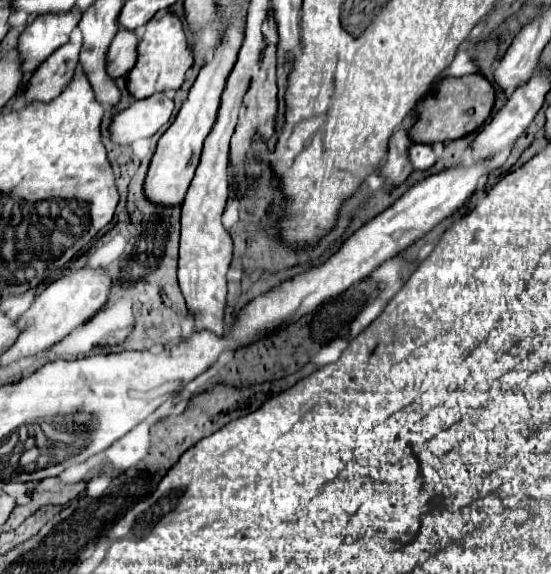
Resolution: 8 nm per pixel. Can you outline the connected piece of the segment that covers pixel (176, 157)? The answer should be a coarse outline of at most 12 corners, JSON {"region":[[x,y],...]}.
{"region":[[231,18],[175,122],[159,138],[145,198],[181,206],[243,42]]}

